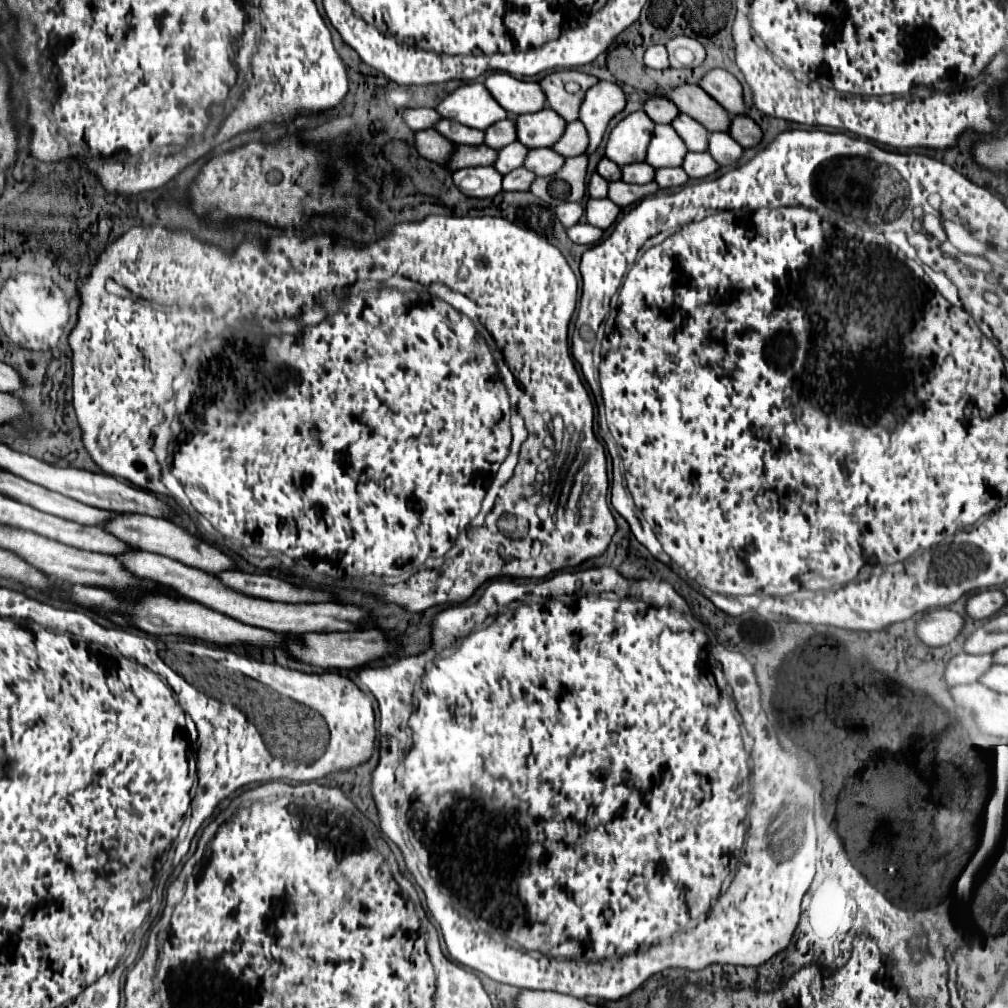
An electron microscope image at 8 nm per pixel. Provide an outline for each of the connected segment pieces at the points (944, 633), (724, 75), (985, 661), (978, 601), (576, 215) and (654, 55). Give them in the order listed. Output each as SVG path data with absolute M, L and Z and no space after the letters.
M935 609L917 621L917 635L929 647L949 645L963 629L965 621L951 609Z
M723 69L709 71L699 81L699 85L717 103L721 103L733 117L747 113L747 107L745 107L745 101L743 101L743 87L741 87L741 83L731 73L723 71Z
M959 653L955 655L947 669L945 669L945 679L947 685L965 685L965 683L975 683L989 667L993 665L991 655L969 655L969 653Z
M989 589L989 591L973 595L967 601L967 613L973 619L989 619L997 611L1001 611L1005 605L1007 605L1005 593L999 589Z
M561 203L555 207L555 215L565 227L573 227L583 217L583 205L581 203Z
M653 45L645 51L645 65L651 69L669 69L669 55L665 45Z

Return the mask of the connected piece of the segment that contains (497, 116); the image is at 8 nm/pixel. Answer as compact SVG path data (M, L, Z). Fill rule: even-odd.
M481 83L459 87L437 107L437 111L445 119L453 119L475 129L487 129L507 117L507 111L491 99L491 93Z

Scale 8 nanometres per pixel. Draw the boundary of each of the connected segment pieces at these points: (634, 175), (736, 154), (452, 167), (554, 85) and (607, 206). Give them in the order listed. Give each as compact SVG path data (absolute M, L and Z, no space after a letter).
M631 163L625 165L621 171L623 171L623 181L627 183L645 185L655 179L655 167L651 167L649 163Z
M719 131L709 135L709 153L719 165L733 165L743 157L743 147L729 133Z
M459 145L451 163L449 163L449 171L457 171L463 167L479 167L479 165L493 165L497 161L497 149L485 147L485 145Z
M555 71L541 81L541 87L547 95L549 107L565 121L575 121L579 117L585 91L597 81L597 77L581 71Z
M589 199L585 215L587 221L599 229L607 229L615 223L621 207L615 205L611 199Z

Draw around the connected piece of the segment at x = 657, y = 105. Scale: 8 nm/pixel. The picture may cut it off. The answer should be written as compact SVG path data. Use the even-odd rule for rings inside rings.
M653 97L645 103L645 113L655 121L655 123L671 123L677 115L679 109L673 101L665 99L665 97Z

